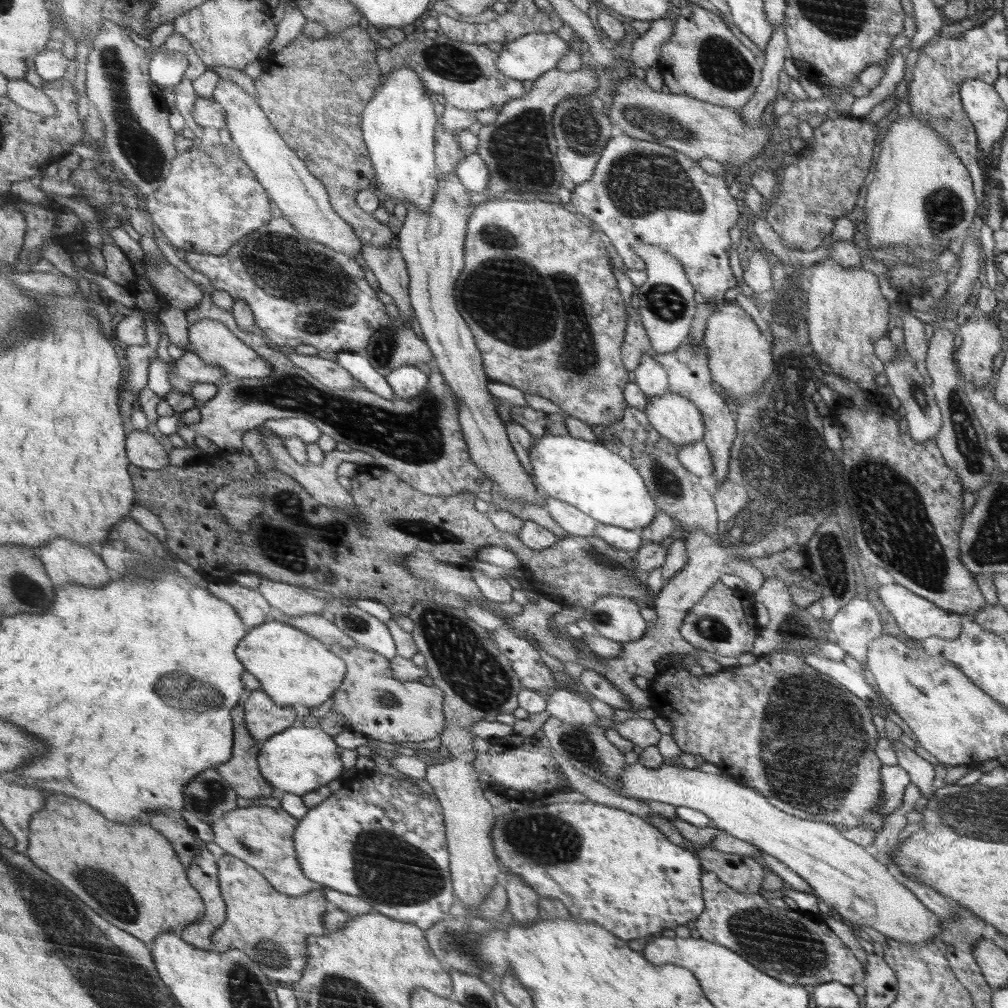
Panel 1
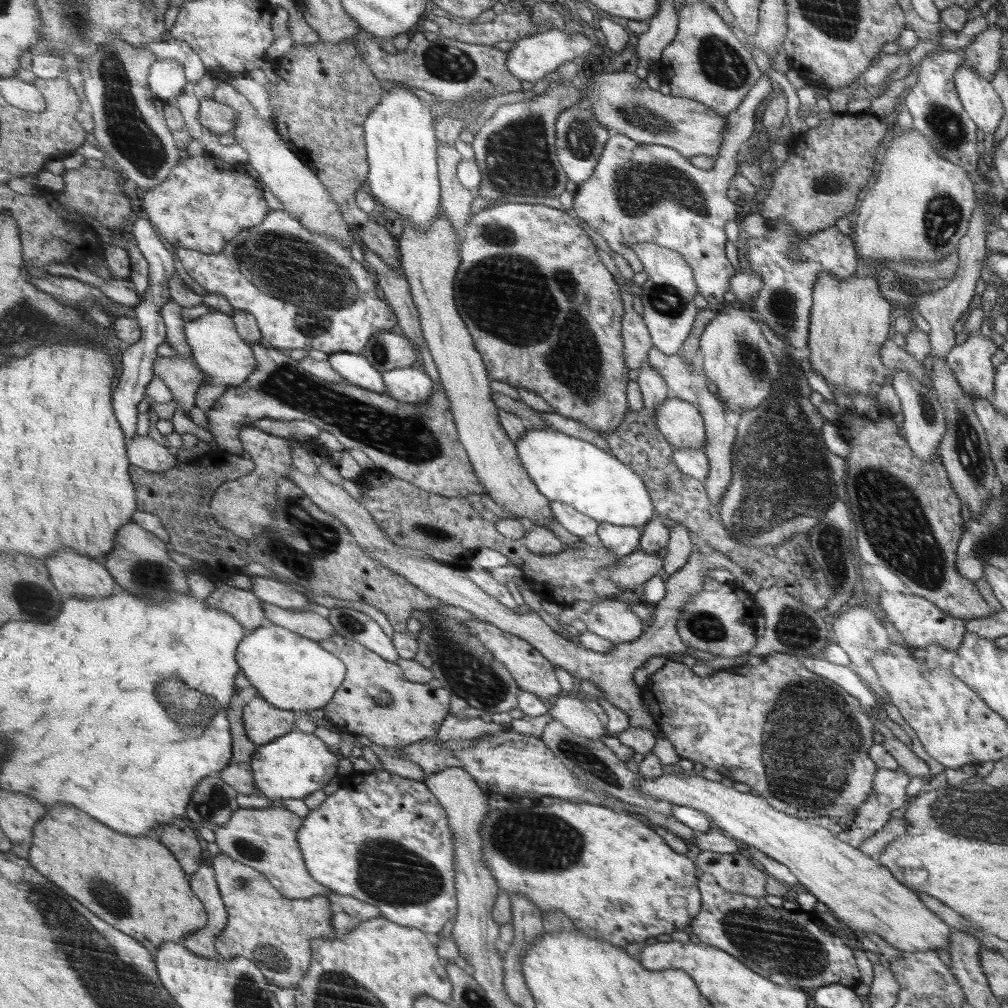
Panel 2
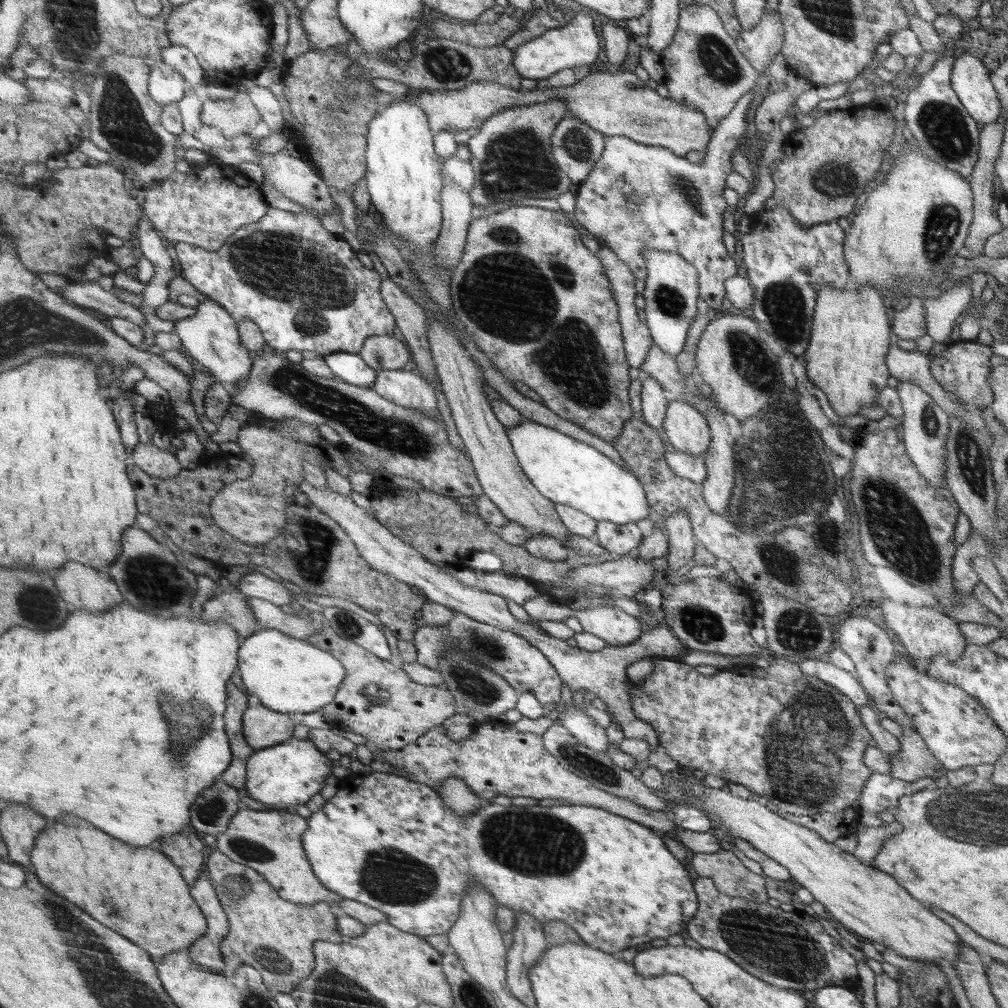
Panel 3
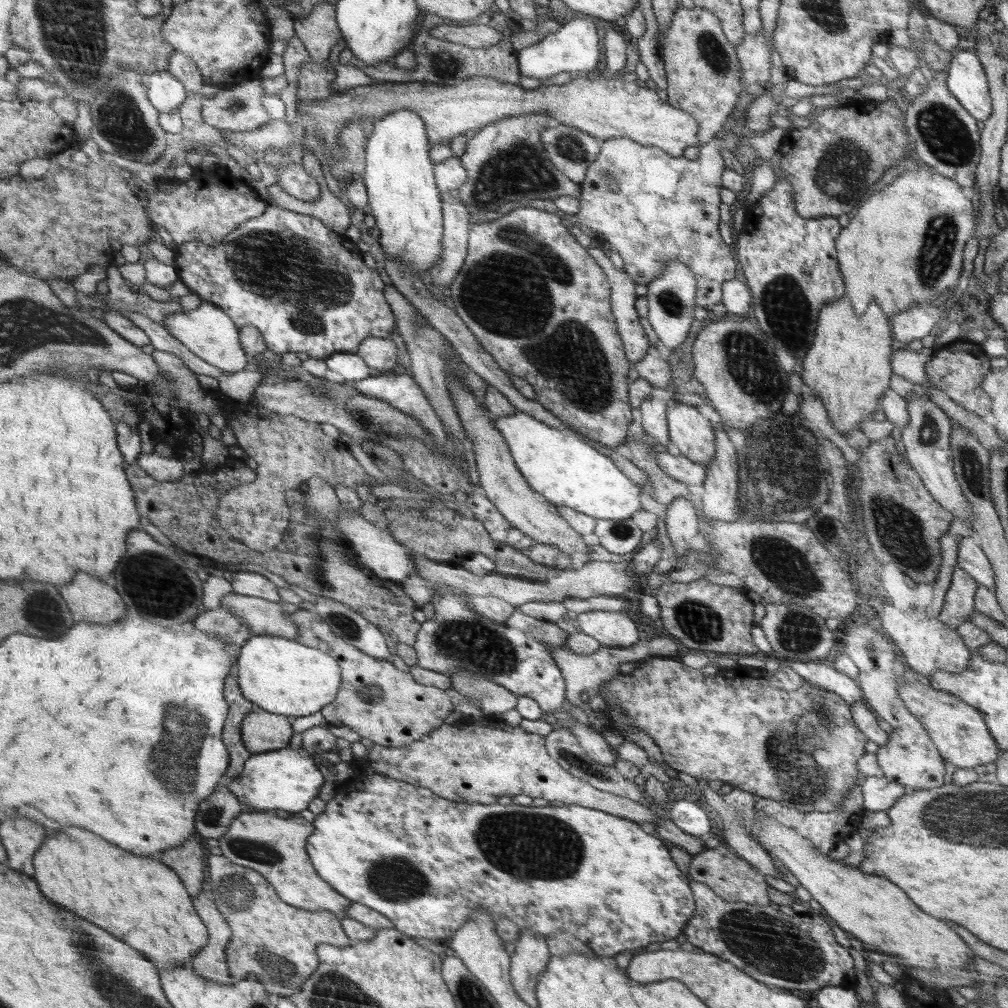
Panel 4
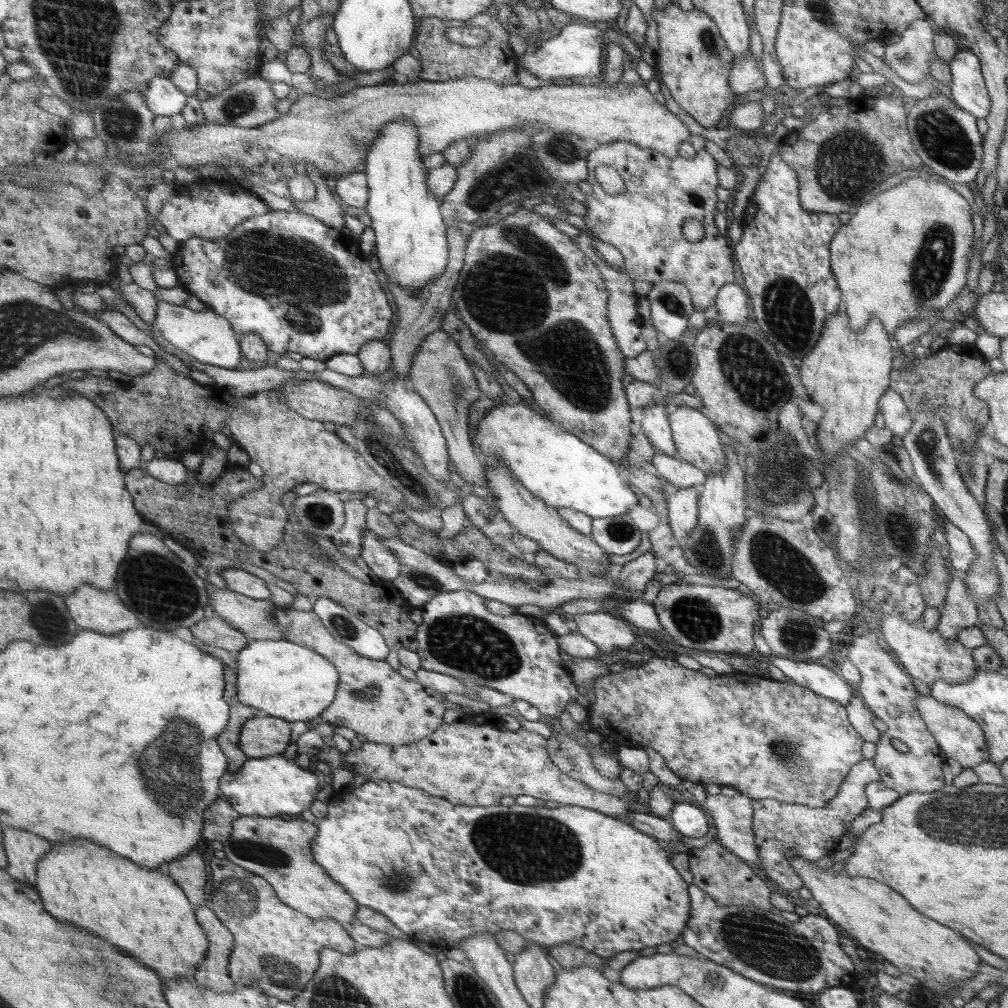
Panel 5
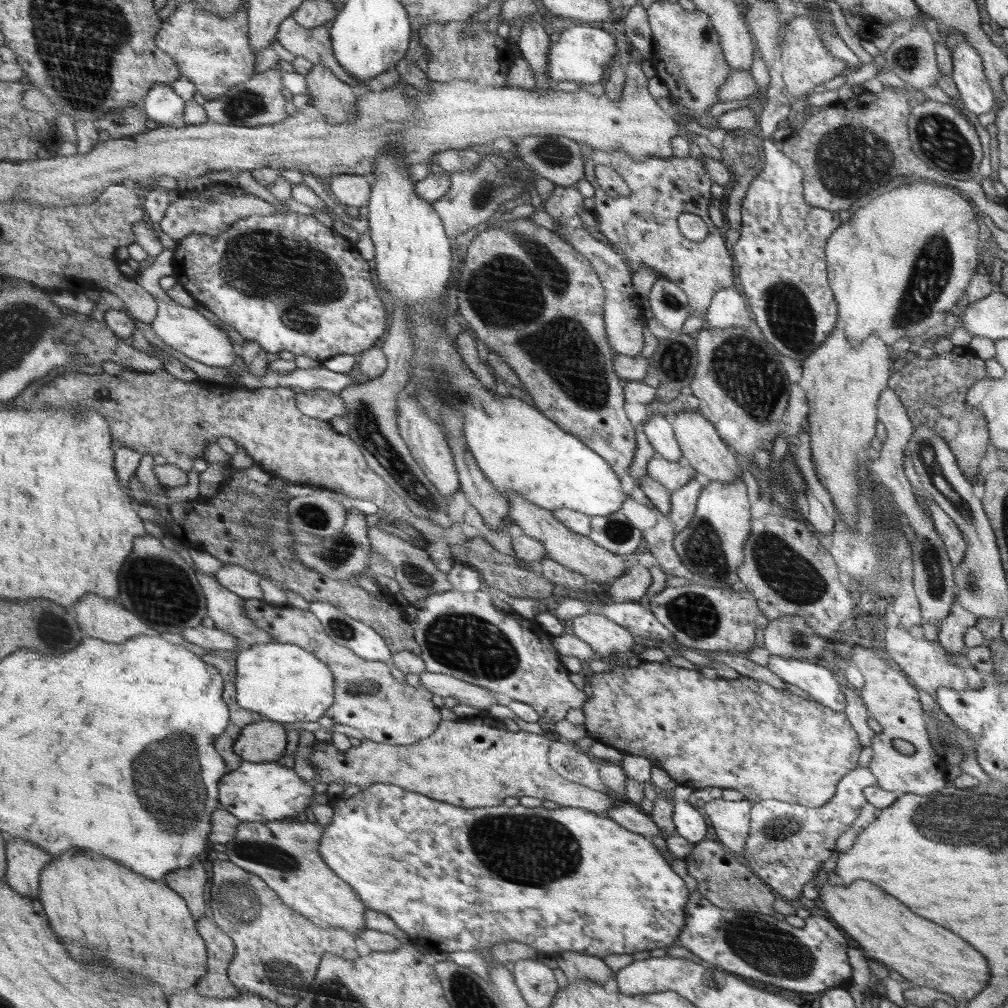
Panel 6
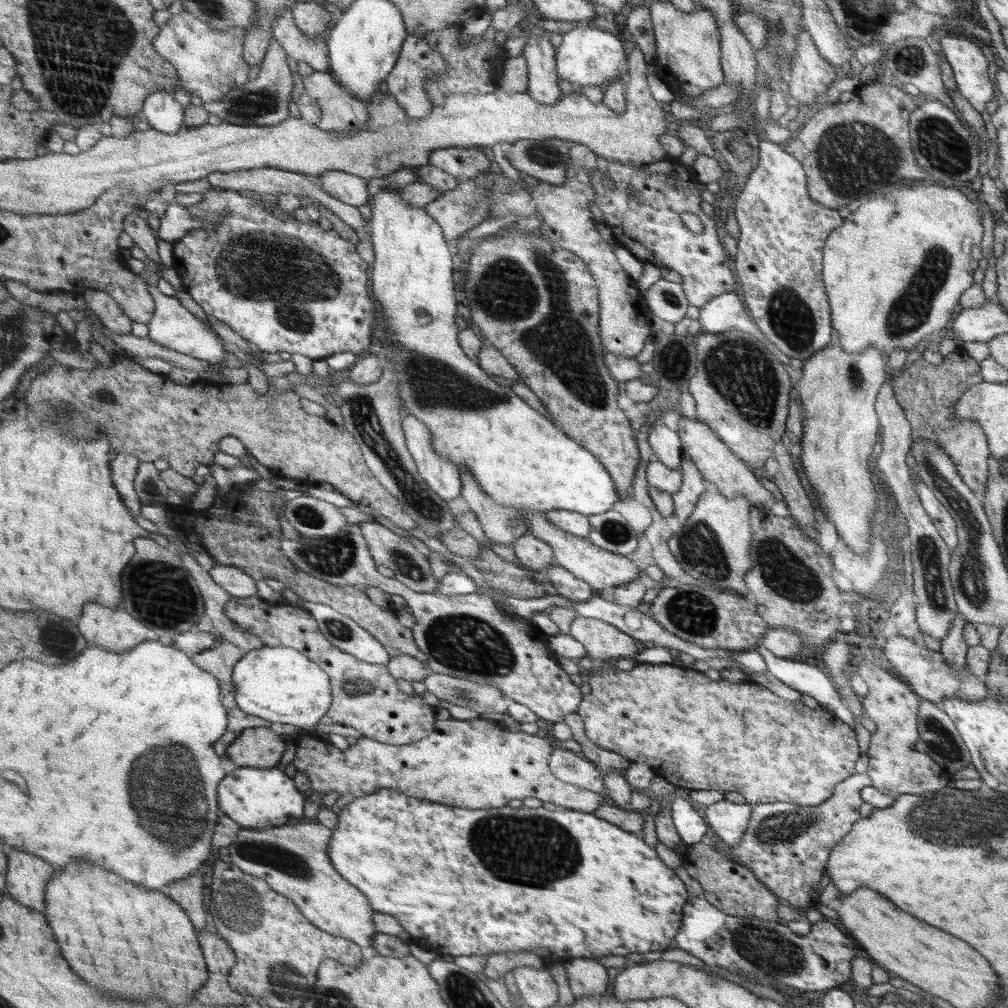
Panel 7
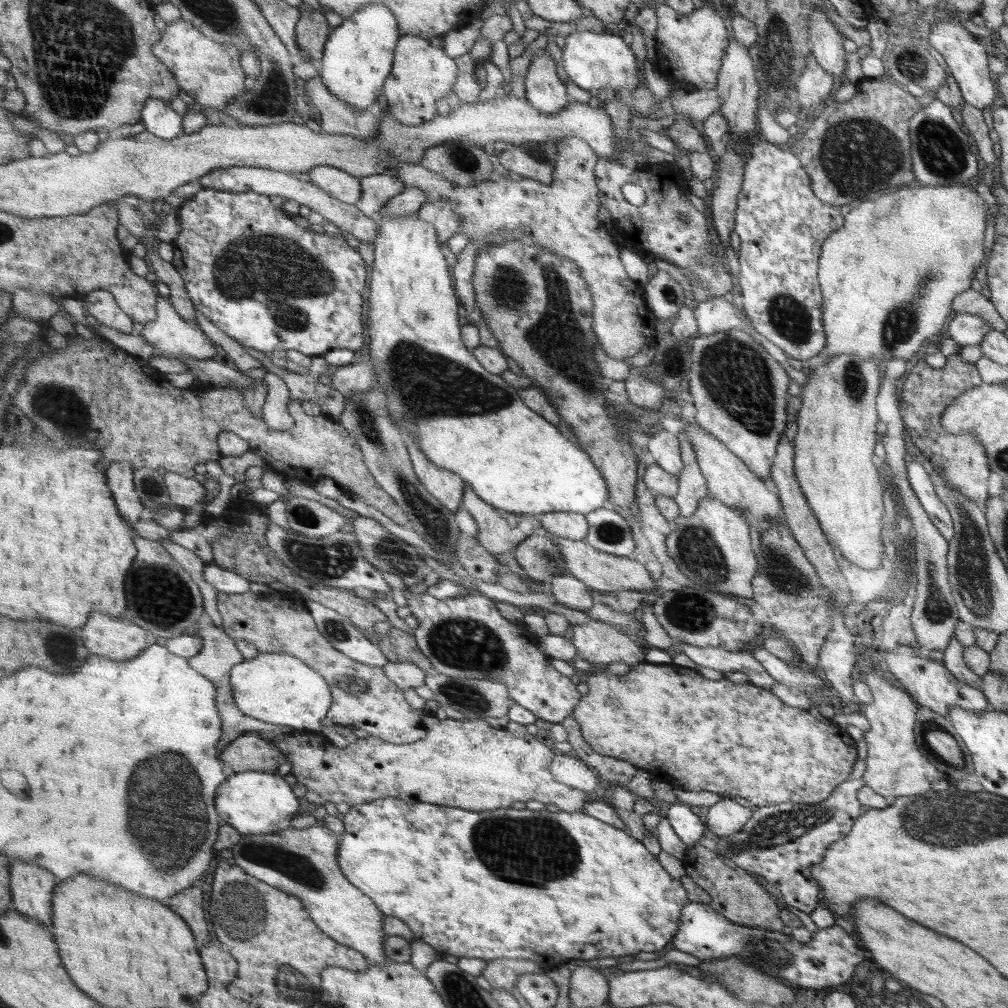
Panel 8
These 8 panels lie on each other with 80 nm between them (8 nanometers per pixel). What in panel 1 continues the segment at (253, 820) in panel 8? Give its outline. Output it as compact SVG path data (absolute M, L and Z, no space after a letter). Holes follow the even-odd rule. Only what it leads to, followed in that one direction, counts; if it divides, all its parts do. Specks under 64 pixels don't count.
M296 724L262 742L260 747L258 756L260 772L263 772L264 780L273 788L277 796L281 796L284 792L306 794L326 786L342 772L338 746L328 734L322 732L320 725L304 727Z

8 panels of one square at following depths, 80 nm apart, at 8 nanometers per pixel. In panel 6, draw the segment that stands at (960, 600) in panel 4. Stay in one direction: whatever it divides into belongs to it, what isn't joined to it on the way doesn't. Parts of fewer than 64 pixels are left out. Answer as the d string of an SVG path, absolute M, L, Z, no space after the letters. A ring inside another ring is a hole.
M955 596L950 614L940 626L938 643L943 644L944 648L947 648L952 655L966 653L967 648L963 642L964 634L970 627L975 626L977 620L977 616L966 610Z

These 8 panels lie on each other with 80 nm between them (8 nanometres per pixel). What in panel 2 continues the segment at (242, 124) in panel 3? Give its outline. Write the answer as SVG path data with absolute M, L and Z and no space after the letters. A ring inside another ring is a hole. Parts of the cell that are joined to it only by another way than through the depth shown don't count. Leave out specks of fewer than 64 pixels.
M202 97L199 119L217 136L232 133L237 123L237 116L239 116L239 112L235 108L213 98Z

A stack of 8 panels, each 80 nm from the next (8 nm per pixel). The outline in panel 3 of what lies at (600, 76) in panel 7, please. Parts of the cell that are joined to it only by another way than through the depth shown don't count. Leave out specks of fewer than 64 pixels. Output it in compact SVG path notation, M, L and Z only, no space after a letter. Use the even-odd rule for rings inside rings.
M580 11L578 16L564 27L548 29L536 39L530 36L529 41L513 50L514 68L524 78L540 80L542 78L547 79L551 74L556 74L562 68L574 68L574 66L596 62L600 40L594 32L592 22L594 22L594 19Z

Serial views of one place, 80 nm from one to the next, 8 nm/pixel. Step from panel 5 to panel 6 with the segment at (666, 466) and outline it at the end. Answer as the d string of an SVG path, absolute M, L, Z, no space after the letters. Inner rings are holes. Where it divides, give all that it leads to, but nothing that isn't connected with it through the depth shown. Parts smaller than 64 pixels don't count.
M655 455L647 464L647 475L661 482L670 492L678 490L696 477L695 467L685 468L678 461L672 462L661 455Z

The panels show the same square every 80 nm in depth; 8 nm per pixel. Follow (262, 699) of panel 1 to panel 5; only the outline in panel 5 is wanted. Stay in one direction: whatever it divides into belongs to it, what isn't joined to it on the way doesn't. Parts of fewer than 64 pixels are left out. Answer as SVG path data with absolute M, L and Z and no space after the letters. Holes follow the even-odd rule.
M257 715L243 725L238 745L249 759L283 754L291 743L291 727L283 718Z

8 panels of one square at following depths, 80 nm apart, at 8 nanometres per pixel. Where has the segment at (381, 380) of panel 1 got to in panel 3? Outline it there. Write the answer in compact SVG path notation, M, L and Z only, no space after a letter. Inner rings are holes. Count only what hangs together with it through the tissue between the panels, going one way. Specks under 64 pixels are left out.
M336 352L323 359L334 374L353 385L371 388L376 380L377 372L358 353Z

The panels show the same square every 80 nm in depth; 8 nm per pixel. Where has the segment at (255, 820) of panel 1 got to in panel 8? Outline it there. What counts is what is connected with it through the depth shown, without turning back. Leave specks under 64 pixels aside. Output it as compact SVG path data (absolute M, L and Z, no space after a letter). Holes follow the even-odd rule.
M290 827L270 834L246 834L230 850L234 864L243 867L248 874L278 890L296 895L324 934L360 951L370 960L369 964L383 964L388 961L383 945L386 937L383 930L385 915L368 895L343 874L338 857L340 840L341 835L328 827Z

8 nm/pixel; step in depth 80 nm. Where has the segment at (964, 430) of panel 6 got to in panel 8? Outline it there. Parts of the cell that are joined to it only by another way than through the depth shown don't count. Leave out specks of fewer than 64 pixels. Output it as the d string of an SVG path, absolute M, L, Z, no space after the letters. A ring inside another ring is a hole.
M954 354L947 357L943 368L934 369L925 360L920 360L901 382L899 412L907 429L907 436L912 437L911 442L916 449L916 454L927 457L935 463L935 466L941 468L947 482L955 486L956 490L966 494L972 502L986 504L989 499L988 474L991 468L988 468L987 453L984 445L980 443L979 436L952 434L942 426L942 416L948 406L968 390L982 384L975 363L968 362L960 354Z

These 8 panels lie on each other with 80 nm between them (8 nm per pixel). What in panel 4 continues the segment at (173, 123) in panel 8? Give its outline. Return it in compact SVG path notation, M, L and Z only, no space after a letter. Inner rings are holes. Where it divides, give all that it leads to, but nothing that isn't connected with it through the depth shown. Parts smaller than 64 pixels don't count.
M167 70L157 72L148 79L149 97L161 112L174 112L187 101L190 91L186 85Z

